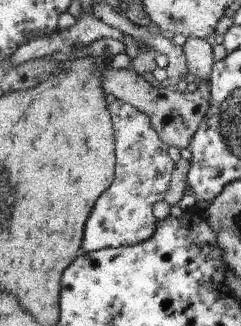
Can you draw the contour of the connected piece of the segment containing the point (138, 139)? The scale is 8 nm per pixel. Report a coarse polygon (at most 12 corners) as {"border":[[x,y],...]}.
{"border":[[107,107],[115,180],[83,232],[86,253],[150,239],[174,170],[146,114]]}

